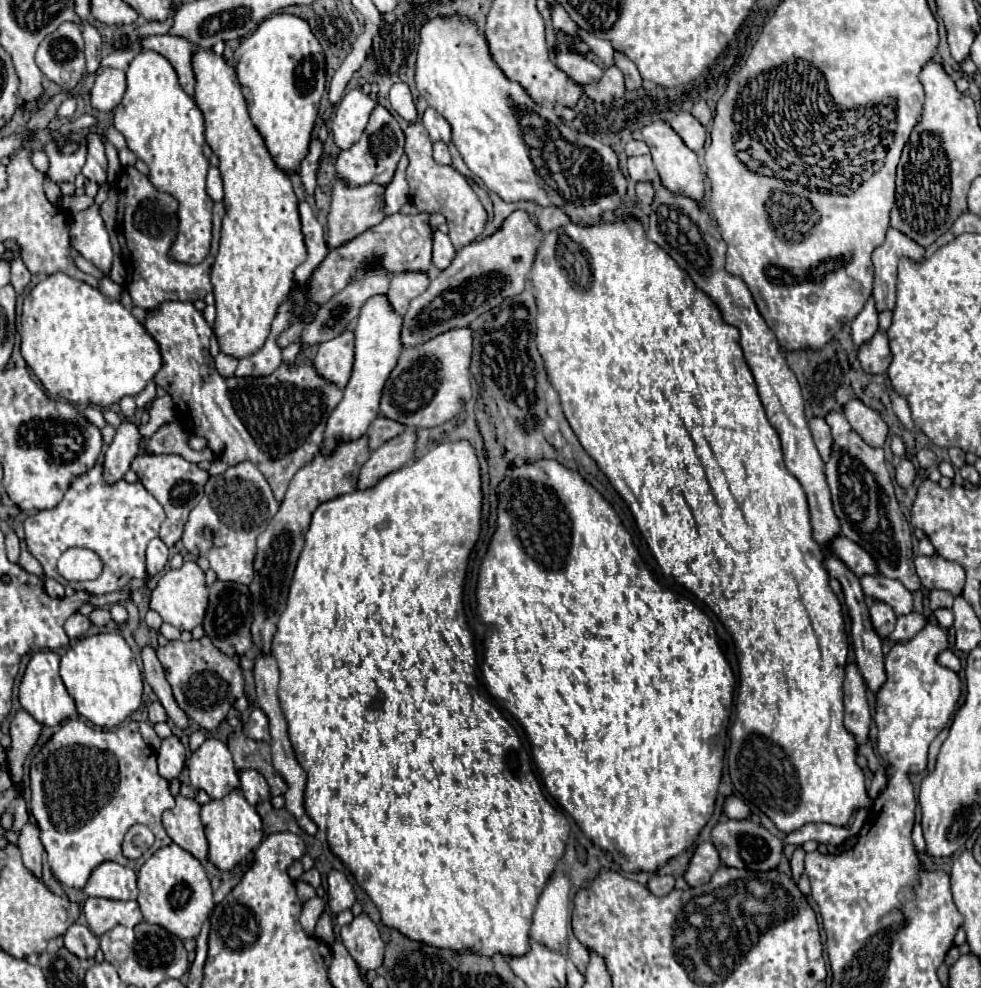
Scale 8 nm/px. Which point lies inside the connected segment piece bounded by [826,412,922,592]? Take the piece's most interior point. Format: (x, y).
(862, 492)

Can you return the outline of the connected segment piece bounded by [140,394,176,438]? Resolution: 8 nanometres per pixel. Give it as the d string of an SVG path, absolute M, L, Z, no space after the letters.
M168 394L154 398L152 404L150 404L150 408L148 408L148 412L150 412L150 422L140 426L140 432L142 432L142 436L146 436L146 438L152 436L162 424L172 422L172 420L176 418L174 402L172 402L172 398L170 398Z

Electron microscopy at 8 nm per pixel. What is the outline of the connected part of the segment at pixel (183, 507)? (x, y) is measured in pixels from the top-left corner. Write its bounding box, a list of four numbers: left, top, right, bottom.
[132,454,208,546]

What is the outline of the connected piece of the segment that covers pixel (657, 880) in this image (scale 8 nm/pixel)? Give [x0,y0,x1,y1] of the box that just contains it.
[648,876,674,896]

